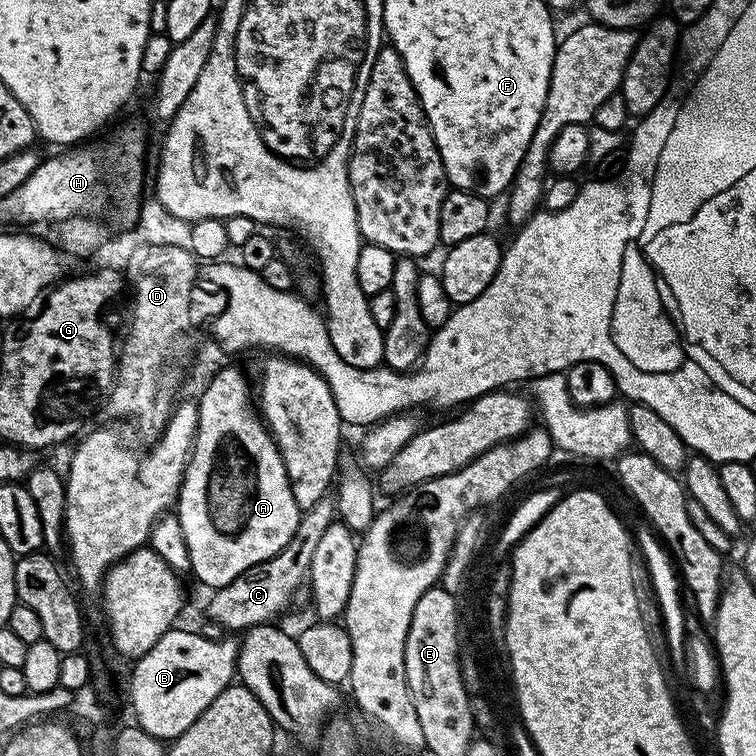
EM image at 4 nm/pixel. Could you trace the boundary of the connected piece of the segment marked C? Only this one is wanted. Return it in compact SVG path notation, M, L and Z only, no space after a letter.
M325 498L314 502L314 506L310 506L301 515L300 525L296 527L296 533L290 538L288 545L274 554L274 558L255 564L253 568L234 578L234 582L215 589L209 595L212 597L208 600L207 619L220 624L225 630L247 630L259 624L273 623L275 616L291 602L300 583L305 583L310 570L310 558L314 558L314 549L318 547L326 526L333 524L337 516L335 499Z

